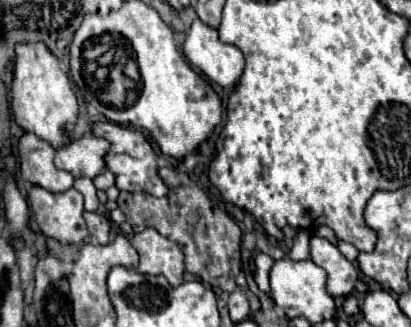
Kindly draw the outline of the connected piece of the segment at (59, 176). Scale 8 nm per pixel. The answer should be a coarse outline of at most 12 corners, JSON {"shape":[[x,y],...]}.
{"shape":[[25,133],[21,175],[51,193],[73,187],[73,175],[53,165],[55,149]]}

